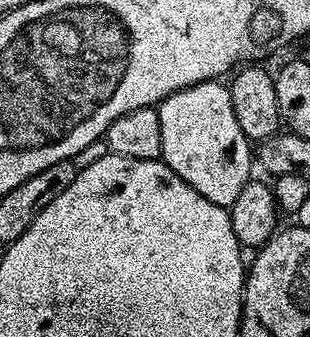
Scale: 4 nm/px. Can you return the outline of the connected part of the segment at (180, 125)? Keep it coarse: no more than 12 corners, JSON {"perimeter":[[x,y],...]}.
{"perimeter":[[204,80],[157,108],[161,160],[233,207],[255,168],[228,87]]}

